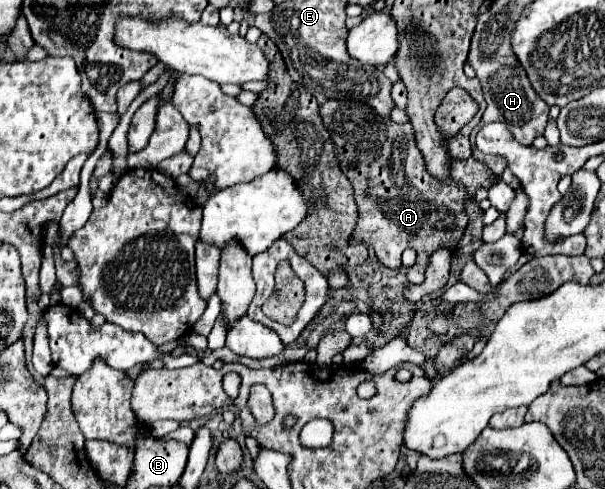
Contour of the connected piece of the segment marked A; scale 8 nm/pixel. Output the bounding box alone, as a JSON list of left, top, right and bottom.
[319,99,493,283]

